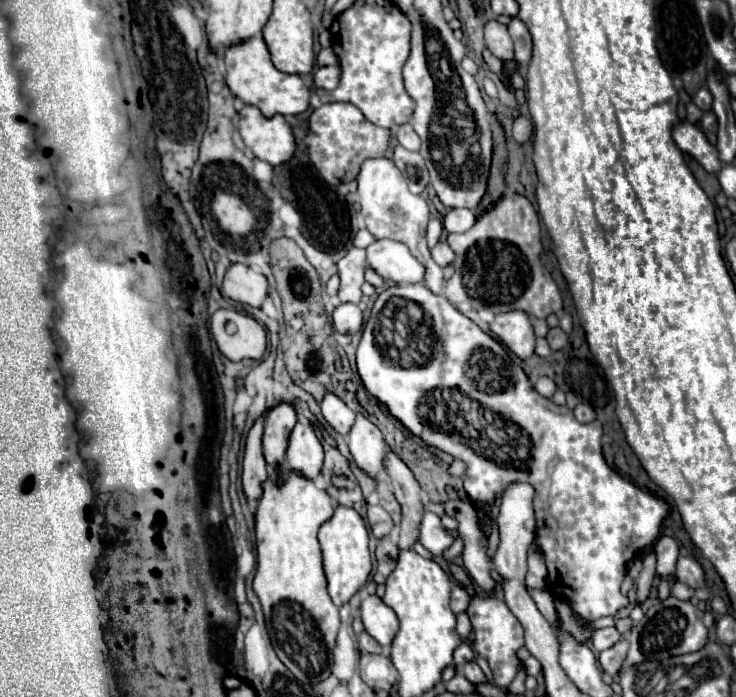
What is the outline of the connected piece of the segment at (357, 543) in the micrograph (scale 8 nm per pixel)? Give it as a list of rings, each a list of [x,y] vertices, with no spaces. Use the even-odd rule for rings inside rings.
[[[336,507],[332,519],[322,523],[318,531],[318,541],[322,547],[324,573],[328,581],[328,595],[340,607],[346,603],[366,581],[370,575],[370,553],[368,553],[368,531],[362,517],[350,507]]]

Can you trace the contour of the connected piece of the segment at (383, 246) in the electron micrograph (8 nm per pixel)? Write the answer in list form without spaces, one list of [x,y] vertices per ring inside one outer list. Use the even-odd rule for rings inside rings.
[[[378,239],[366,249],[368,265],[386,281],[394,283],[422,283],[424,265],[412,257],[404,243],[392,239]]]

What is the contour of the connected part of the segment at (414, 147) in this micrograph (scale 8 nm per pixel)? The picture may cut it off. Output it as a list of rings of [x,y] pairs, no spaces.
[[[410,123],[400,125],[400,127],[396,129],[396,137],[398,137],[400,145],[406,147],[406,149],[410,149],[410,151],[418,151],[418,149],[420,149],[420,137],[416,135],[416,131],[412,129]]]

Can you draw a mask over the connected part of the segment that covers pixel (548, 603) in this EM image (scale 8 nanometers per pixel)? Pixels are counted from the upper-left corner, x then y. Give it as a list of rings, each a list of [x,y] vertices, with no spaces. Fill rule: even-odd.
[[[528,587],[528,593],[534,599],[534,603],[538,605],[538,609],[544,611],[546,619],[554,623],[554,601],[552,601],[552,595],[546,593],[546,591],[540,591],[540,589],[530,589],[530,587]]]

